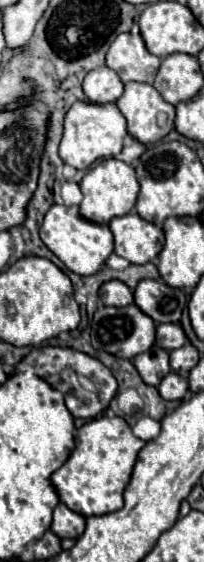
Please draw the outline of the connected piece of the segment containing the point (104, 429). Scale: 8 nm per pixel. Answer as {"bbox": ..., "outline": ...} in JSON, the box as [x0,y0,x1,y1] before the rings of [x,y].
{"bbox":[51,416,145,516],"outline":[[[99,416],[93,418],[89,422],[85,422],[75,436],[75,450],[71,452],[69,460],[53,472],[51,482],[57,488],[57,494],[61,498],[61,502],[65,506],[69,506],[73,512],[81,514],[81,516],[101,516],[101,514],[109,514],[109,512],[117,512],[121,510],[123,504],[123,490],[127,488],[129,480],[131,480],[131,472],[135,468],[135,462],[139,458],[139,450],[145,446],[143,440],[139,440],[133,432],[131,426],[119,418],[119,416]]]}

